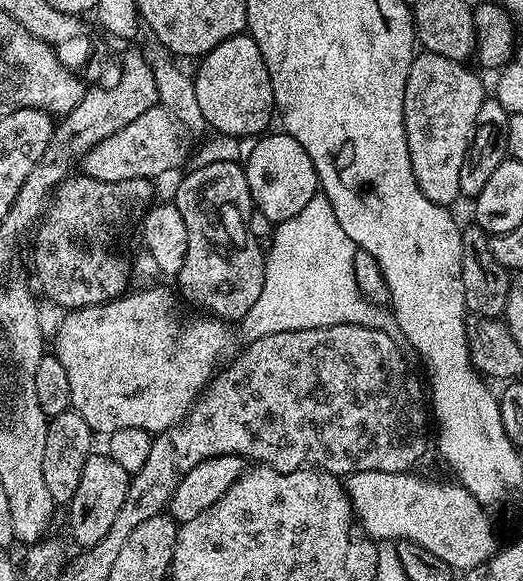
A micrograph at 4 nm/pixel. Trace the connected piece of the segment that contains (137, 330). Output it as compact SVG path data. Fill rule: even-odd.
M146 286L144 289L137 289L137 292L134 290L132 293L126 293L120 298L112 299L109 303L100 303L90 307L74 307L66 314L65 320L59 325L57 334L52 336L52 350L56 354L59 365L63 365L63 370L67 373L69 406L72 410L79 413L79 417L83 417L83 421L87 421L89 428L98 436L108 437L115 434L119 429L141 427L147 432L156 433L158 431L166 431L169 427L174 427L191 410L197 398L201 396L202 391L209 384L209 380L217 374L222 364L232 359L235 354L235 346L233 347L235 331L234 328L233 331L229 328L232 326L226 320L218 319L216 315L208 313L194 313L182 302L176 290L168 291L167 288L161 286Z

